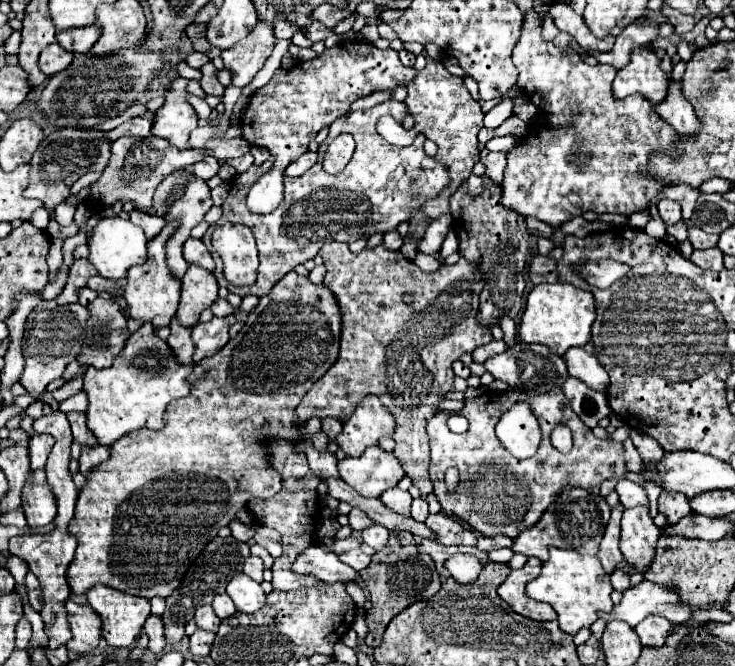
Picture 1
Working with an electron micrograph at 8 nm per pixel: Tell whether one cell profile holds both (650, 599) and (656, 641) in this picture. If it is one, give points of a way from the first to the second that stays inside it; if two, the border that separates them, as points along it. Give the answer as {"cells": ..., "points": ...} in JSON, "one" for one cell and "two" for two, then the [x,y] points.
{"cells":"two","points":[[634,628],[638,626],[638,623],[641,623],[647,616],[650,615],[659,615],[665,617],[668,621],[670,621],[670,623],[673,624]]}

